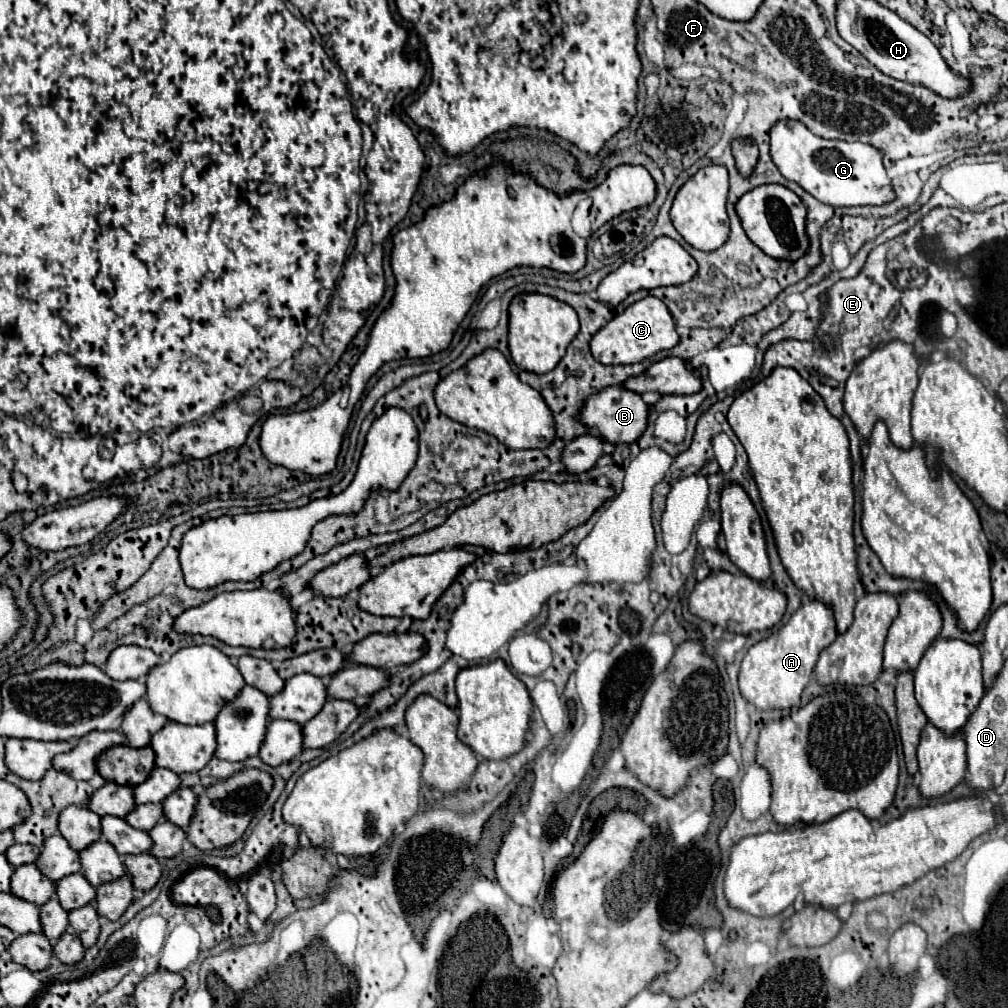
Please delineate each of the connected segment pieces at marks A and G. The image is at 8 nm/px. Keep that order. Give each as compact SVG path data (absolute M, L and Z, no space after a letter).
M804 600L776 634L760 640L746 652L738 674L740 694L756 710L790 710L798 706L822 648L832 644L834 636L838 634L830 606L818 600Z
M782 120L772 128L770 154L786 180L800 184L806 192L828 206L882 206L896 200L892 182L882 164L882 152L862 142L826 140L812 134L802 122Z

